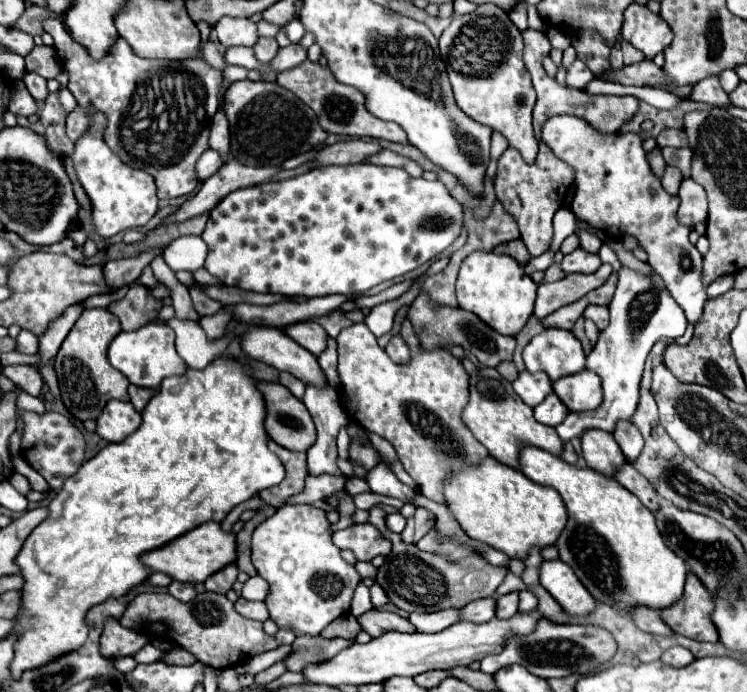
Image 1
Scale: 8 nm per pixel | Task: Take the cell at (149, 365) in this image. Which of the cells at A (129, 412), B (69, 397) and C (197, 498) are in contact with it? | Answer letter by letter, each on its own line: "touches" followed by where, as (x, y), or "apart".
A: apart
B: touches (111, 364)
C: touches (171, 376)

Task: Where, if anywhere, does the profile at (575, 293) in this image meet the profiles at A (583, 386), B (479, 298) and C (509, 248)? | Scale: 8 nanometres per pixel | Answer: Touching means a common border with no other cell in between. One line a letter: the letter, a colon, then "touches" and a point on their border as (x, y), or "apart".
A: apart
B: touches (535, 298)
C: apart

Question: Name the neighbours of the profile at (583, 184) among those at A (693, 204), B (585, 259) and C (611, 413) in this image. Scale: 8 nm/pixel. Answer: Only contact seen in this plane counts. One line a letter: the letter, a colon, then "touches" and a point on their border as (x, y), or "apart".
A: touches (678, 216)
B: apart
C: touches (671, 295)

